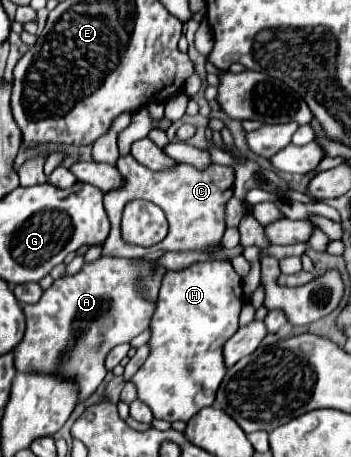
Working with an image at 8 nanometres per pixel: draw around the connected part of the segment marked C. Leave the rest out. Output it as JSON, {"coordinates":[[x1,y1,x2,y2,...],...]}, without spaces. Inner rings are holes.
{"coordinates":[[131,155,119,157,117,169,123,175,123,187,105,193,105,211,111,223,111,233,103,245,103,255,119,255,119,257,145,257,155,251,209,251,221,243,225,233,225,205,233,197,235,171,233,167,209,165,205,169,197,169,189,163,175,163,173,171,151,171,135,161],[147,199,159,205,169,221,169,233,163,241,151,247,139,247,123,243,119,237,119,219,127,201]]}

